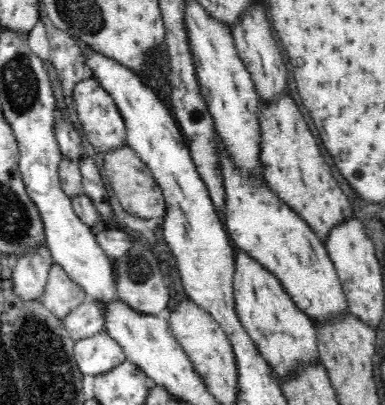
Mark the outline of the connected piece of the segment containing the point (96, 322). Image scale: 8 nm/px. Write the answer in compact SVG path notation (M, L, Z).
M95 301L75 306L64 319L65 329L75 341L103 332L104 323L103 308Z

